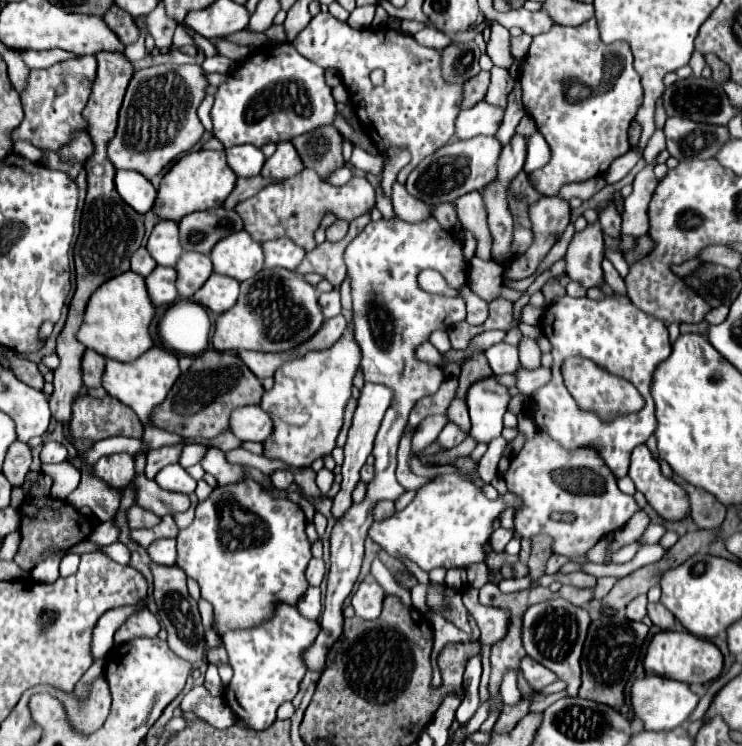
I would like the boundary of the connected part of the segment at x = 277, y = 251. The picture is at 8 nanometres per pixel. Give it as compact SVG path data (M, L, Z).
M287 238L265 242L263 252L267 268L287 268L287 270L295 270L306 254L301 247Z

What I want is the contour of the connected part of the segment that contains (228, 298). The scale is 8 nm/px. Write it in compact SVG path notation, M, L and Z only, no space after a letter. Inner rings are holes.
M211 274L209 280L193 294L193 302L209 308L215 314L227 312L239 296L239 282L221 274Z

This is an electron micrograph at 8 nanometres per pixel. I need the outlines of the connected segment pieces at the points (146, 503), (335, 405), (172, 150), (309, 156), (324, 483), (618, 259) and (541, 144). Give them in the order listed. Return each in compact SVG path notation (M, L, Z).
M135 476L137 482L137 504L157 516L185 512L191 506L189 496L177 492L165 492L155 484L155 480L147 480L145 476Z
M343 336L327 350L313 350L285 362L275 376L275 386L263 394L261 408L273 420L273 432L263 442L263 456L287 466L311 466L317 458L331 454L343 426L345 404L351 398L353 376L361 360L355 340Z
M161 64L137 70L127 86L127 94L123 100L123 106L119 110L119 126L115 138L109 142L109 160L117 170L135 170L141 172L145 178L153 178L159 174L171 160L175 160L179 154L189 152L203 136L203 124L197 118L197 108L205 98L209 82L205 78L205 72L197 64Z
M333 126L315 128L311 132L295 136L291 142L297 148L303 164L319 172L321 178L345 164L341 156L343 136Z
M327 468L319 470L319 472L317 472L317 478L315 478L315 482L317 482L319 490L321 490L323 494L327 494L327 490L329 490L329 488L331 488L331 484L333 484L333 472L329 472Z
M607 248L607 250L605 250L605 256L607 256L607 258L613 262L613 266L619 270L621 278L625 278L627 272L629 272L629 264L625 262L623 254L621 254L621 252L615 252L615 250L611 250L611 248Z
M539 132L531 134L529 148L527 148L527 160L525 160L525 172L531 174L531 172L543 168L549 160L551 160L551 152L549 152L545 138Z

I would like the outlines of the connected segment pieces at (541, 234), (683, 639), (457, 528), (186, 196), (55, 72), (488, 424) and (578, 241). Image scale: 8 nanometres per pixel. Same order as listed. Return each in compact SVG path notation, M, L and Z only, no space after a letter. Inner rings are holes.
M541 196L529 206L529 220L533 230L533 242L525 254L521 254L507 270L507 278L529 278L537 272L547 252L559 240L571 220L571 206L559 196Z
M659 632L651 638L643 664L647 674L657 674L657 676L665 676L687 684L693 684L693 682L705 684L715 680L721 674L723 654L713 642L697 638L691 632Z
M459 456L451 464L457 472L441 474L429 480L415 490L415 498L405 510L395 512L387 520L373 522L369 528L369 538L389 556L411 560L425 572L431 572L433 568L469 568L471 564L481 562L485 558L483 544L493 534L493 520L503 508L519 504L513 494L489 500L483 490L473 484L473 478L477 476L477 462L469 456Z
M213 150L189 152L183 158L179 158L165 172L161 186L159 186L159 196L157 196L155 206L153 206L153 212L159 218L179 222L183 216L187 216L191 212L223 206L229 192L233 192L235 182L237 182L237 176L233 170L229 170L229 164L225 160L225 152L213 152Z
M81 56L75 60L53 64L43 70L31 70L29 86L21 94L25 120L13 132L13 140L27 140L37 148L55 150L61 144L67 144L75 130L85 130L81 110L89 100L95 74L97 74L95 56Z
M491 374L477 380L467 390L467 406L471 414L471 436L479 442L491 442L501 436L503 414L509 404L509 390Z
M595 222L587 226L581 234L573 236L565 254L567 276L579 282L585 290L601 288L605 284L601 268L603 258L603 234L599 222Z

